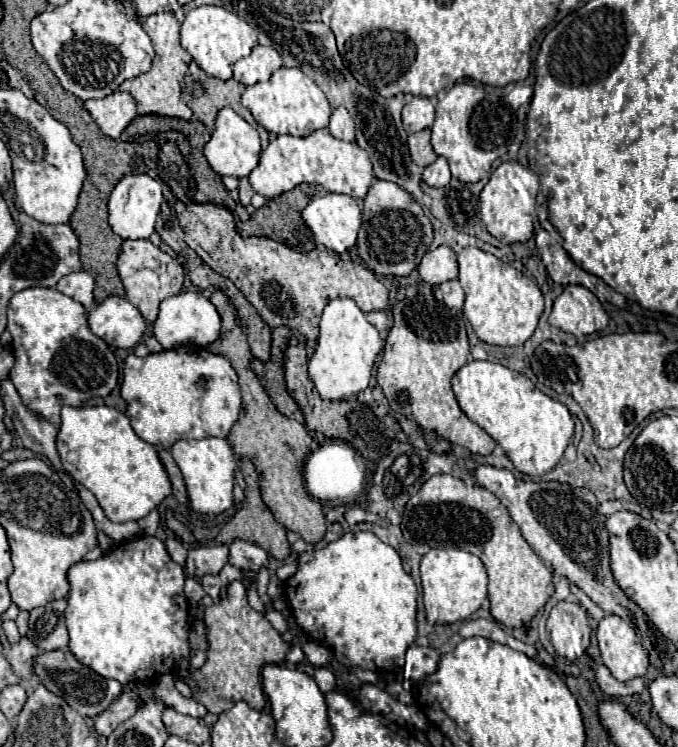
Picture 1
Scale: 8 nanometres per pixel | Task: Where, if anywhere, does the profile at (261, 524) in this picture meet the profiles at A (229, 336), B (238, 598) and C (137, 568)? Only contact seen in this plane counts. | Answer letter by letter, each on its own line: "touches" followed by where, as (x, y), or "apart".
A: touches (260, 492)
B: apart
C: apart

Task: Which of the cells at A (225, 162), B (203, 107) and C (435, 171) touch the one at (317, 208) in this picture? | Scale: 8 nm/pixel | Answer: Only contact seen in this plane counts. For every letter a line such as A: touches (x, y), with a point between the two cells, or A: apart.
A: apart
B: apart
C: apart

